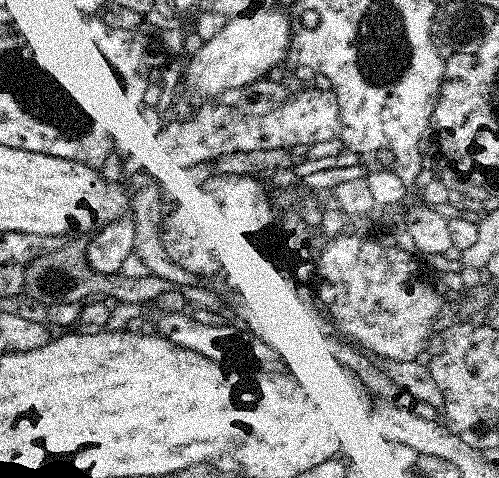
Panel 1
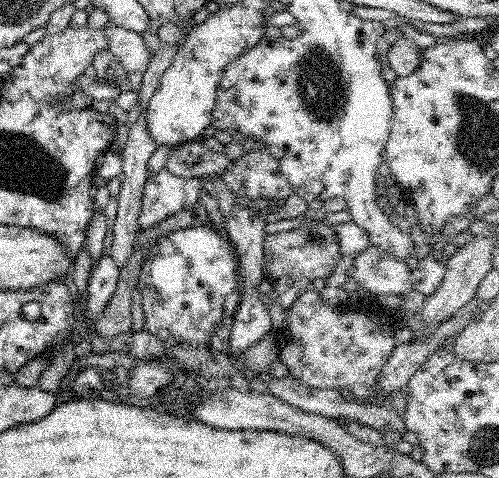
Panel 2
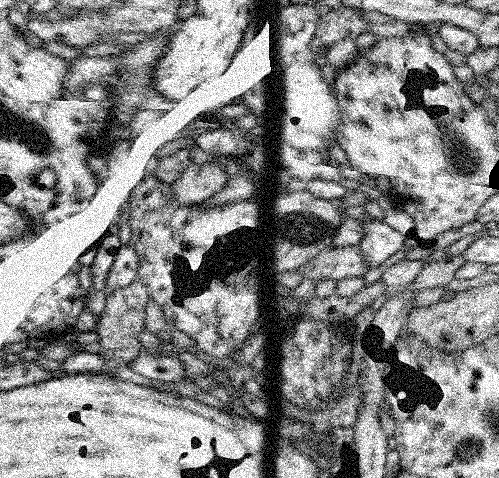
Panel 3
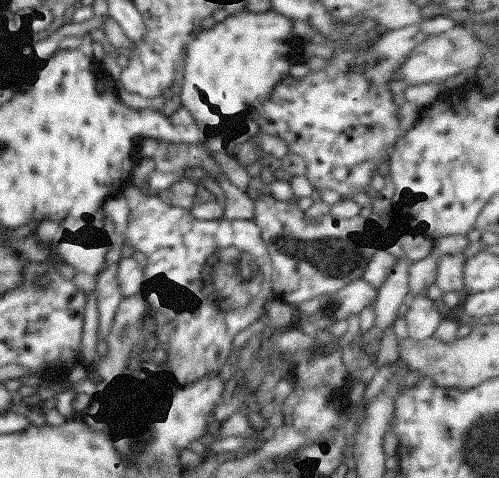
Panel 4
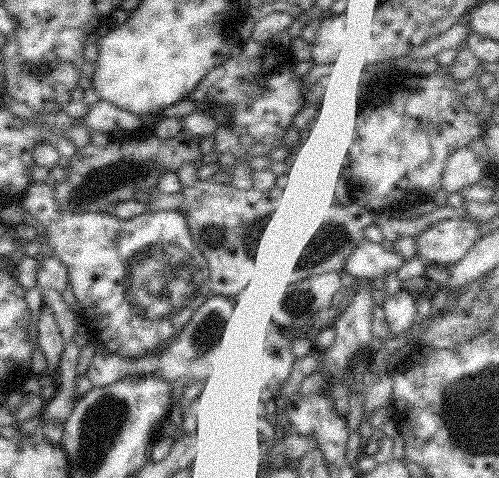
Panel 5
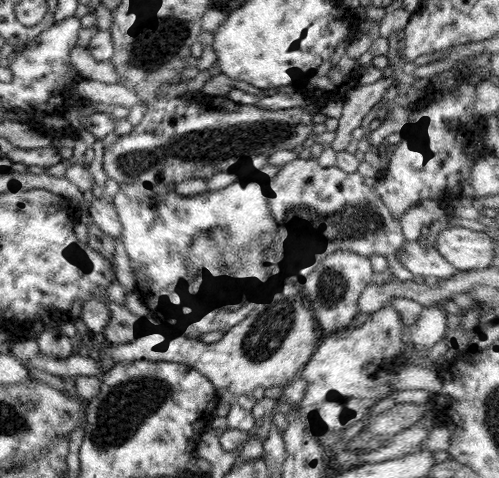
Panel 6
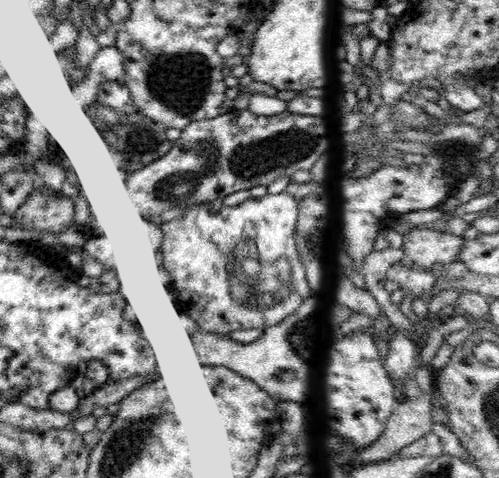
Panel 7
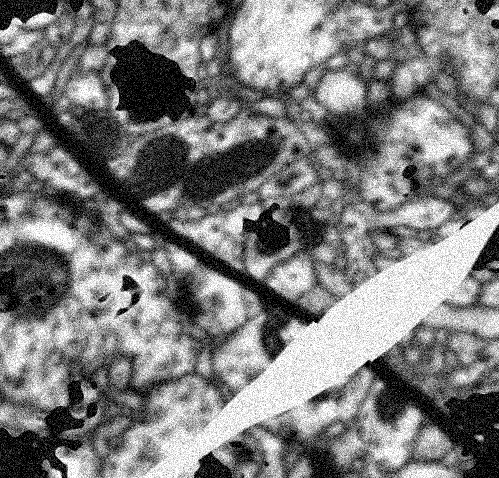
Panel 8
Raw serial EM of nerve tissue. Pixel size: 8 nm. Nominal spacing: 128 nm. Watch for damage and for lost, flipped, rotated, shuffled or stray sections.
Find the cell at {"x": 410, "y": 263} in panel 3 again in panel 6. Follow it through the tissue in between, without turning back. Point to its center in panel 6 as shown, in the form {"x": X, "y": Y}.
{"x": 431, "y": 328}

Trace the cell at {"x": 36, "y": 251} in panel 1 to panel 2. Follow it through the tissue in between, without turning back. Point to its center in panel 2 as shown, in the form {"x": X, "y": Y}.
{"x": 0, "y": 332}

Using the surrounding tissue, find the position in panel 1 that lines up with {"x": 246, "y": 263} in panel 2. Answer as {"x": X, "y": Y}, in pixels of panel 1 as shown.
{"x": 293, "y": 207}

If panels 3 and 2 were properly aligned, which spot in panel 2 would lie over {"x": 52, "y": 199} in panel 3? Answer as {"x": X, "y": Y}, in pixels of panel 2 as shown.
{"x": 54, "y": 232}

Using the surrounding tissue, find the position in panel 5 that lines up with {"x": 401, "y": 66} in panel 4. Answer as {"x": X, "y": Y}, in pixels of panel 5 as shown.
{"x": 316, "y": 46}

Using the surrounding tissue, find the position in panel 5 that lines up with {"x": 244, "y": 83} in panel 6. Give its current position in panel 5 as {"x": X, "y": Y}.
{"x": 144, "y": 102}

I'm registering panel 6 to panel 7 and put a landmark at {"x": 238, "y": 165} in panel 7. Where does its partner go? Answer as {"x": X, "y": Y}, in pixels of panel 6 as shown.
{"x": 192, "y": 154}

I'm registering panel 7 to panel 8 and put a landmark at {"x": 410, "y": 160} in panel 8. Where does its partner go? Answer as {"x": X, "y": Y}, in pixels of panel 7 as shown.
{"x": 385, "y": 141}

